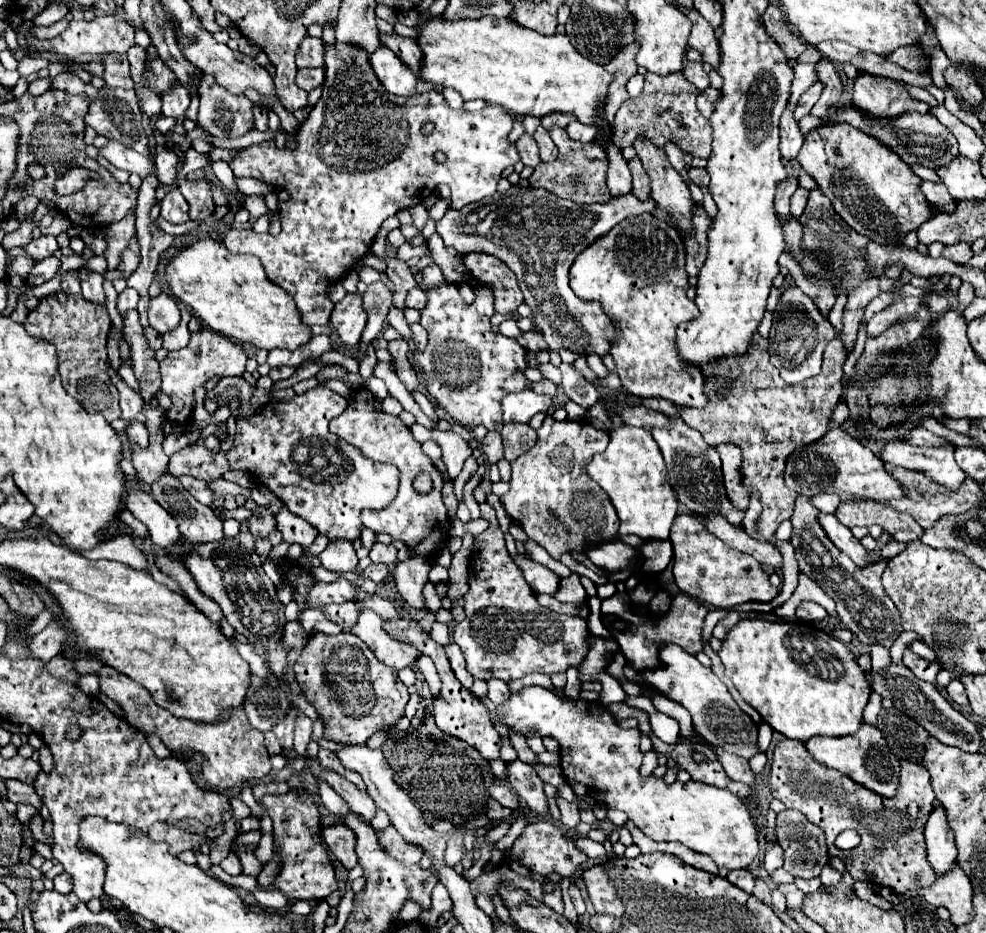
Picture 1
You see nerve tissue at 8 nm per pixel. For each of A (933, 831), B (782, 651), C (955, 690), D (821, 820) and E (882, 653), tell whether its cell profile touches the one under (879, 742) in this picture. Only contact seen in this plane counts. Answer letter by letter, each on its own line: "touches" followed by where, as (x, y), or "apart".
A: apart
B: touches (835, 736)
C: apart
D: touches (844, 774)
E: apart

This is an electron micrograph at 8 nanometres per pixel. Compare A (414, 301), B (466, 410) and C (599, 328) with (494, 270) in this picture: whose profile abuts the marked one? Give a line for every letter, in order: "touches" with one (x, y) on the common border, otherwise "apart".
A: apart
B: touches (490, 289)
C: touches (506, 265)

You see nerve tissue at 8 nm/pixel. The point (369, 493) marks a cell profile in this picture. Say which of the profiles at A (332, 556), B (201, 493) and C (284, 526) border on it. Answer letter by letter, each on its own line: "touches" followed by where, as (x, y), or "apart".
A: touches (341, 538)
B: touches (194, 478)
C: touches (302, 518)

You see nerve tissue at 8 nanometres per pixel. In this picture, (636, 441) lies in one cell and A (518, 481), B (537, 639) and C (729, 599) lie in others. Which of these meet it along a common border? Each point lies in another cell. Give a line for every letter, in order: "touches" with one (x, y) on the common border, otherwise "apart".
A: touches (601, 486)
B: apart
C: touches (671, 527)

